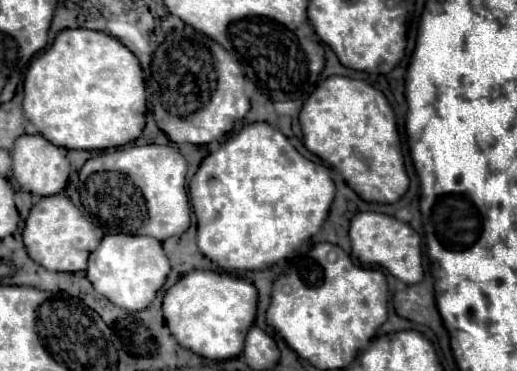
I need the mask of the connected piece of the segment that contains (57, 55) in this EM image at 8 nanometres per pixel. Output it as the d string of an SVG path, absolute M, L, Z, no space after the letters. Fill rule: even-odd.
M73 28L73 30L61 30L57 34L57 38L53 40L51 48L47 48L43 54L39 54L25 76L25 98L23 98L23 112L29 118L29 122L37 128L37 132L41 136L47 136L47 140L51 140L51 144L55 146L63 146L63 148L77 148L77 150L107 150L107 148L117 148L123 144L133 142L135 138L139 138L143 126L145 126L145 82L143 82L143 72L139 66L139 60L131 54L131 50L127 46L123 46L117 38L105 34L105 32L97 32L97 30L85 30L85 28Z

